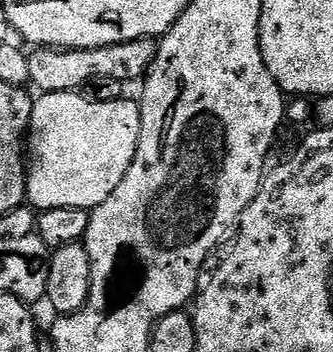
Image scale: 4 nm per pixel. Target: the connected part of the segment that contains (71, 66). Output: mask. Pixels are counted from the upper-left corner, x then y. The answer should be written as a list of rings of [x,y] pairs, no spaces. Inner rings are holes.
[[[137,39],[120,45],[108,45],[91,51],[59,51],[57,49],[38,49],[27,58],[30,83],[38,86],[42,93],[52,91],[78,91],[88,81],[96,77],[112,77],[123,85],[129,79],[141,80],[149,69],[158,44],[152,39]]]

